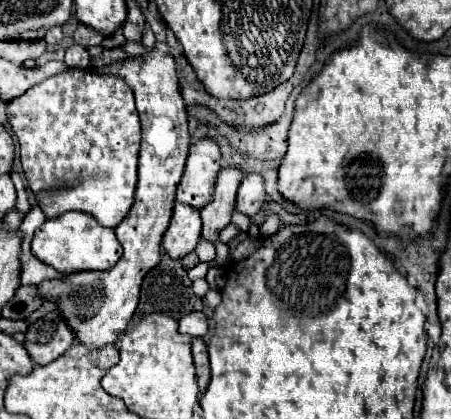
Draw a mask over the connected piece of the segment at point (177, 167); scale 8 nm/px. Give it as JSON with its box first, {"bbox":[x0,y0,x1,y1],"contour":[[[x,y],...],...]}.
{"bbox":[38,50,188,350],"contour":[[[146,50],[144,58],[126,58],[124,62],[104,66],[96,70],[100,74],[114,74],[126,80],[126,84],[134,90],[136,108],[142,120],[142,148],[140,148],[140,164],[138,164],[138,188],[136,200],[126,216],[114,232],[116,238],[122,240],[124,254],[116,266],[108,270],[92,270],[92,272],[74,272],[64,274],[56,280],[44,280],[38,284],[38,294],[44,300],[56,302],[60,316],[66,320],[68,328],[74,332],[78,342],[90,350],[100,350],[108,344],[116,344],[120,334],[126,330],[140,296],[140,286],[146,276],[160,262],[160,244],[162,236],[170,224],[172,208],[174,208],[174,192],[180,184],[188,148],[188,116],[186,106],[178,86],[176,62],[170,54],[162,50]]]}

